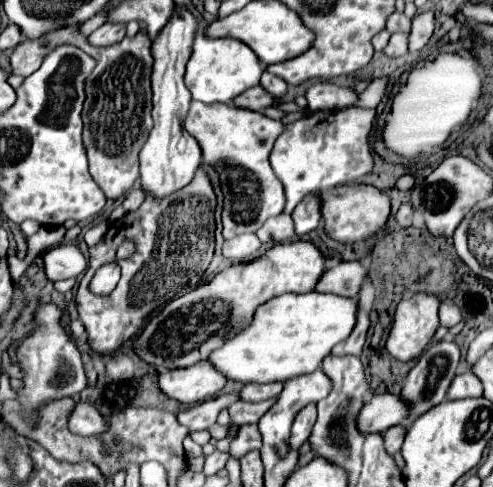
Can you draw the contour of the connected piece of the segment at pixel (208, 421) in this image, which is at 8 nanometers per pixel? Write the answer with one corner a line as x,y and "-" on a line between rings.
225,394
225,396
217,396
211,400
205,400
201,404
195,404
187,410
179,410
177,420
187,426
189,430
207,430
211,424
215,424
217,414
223,408
229,408
229,404
233,404
235,400
239,400
237,394

